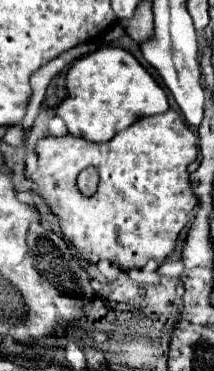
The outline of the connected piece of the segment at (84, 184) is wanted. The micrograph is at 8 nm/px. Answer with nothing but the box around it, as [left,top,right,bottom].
[77,168,99,196]

